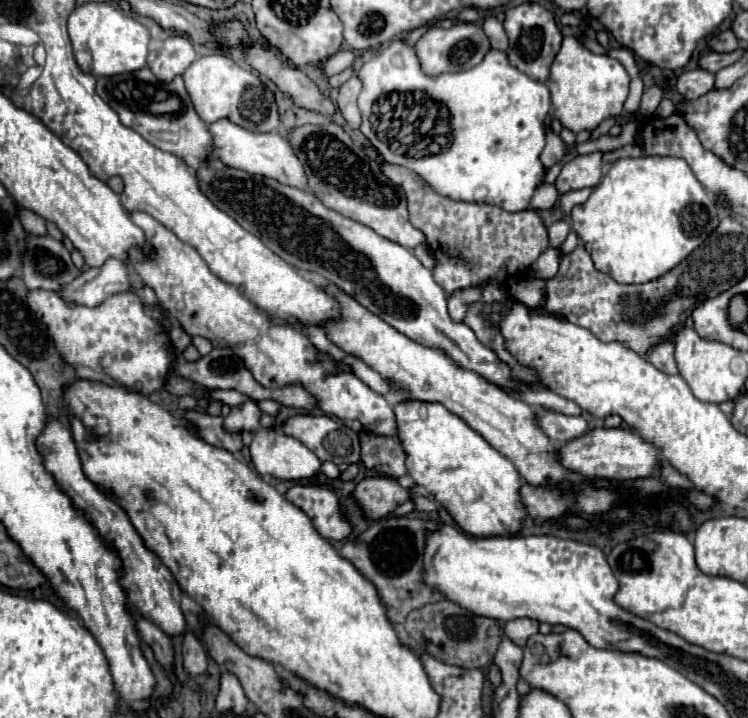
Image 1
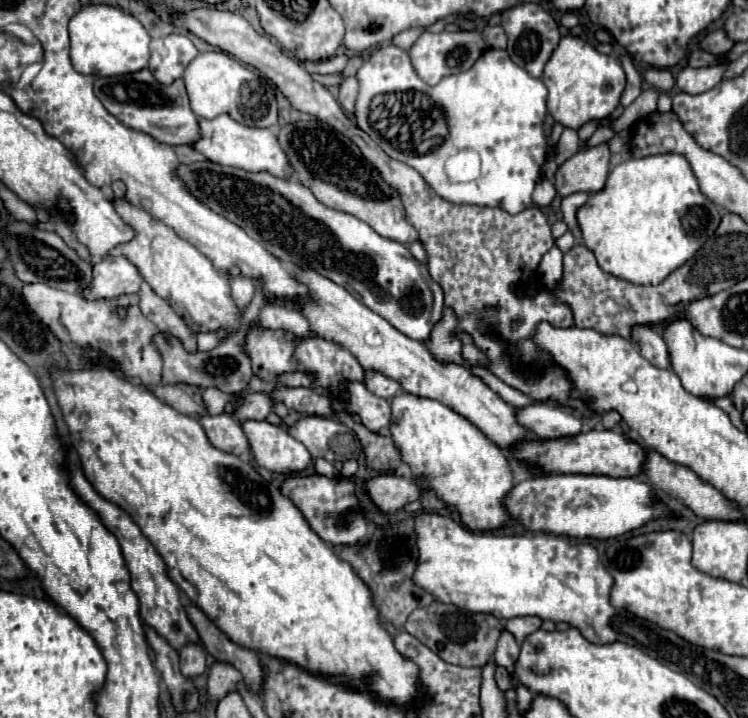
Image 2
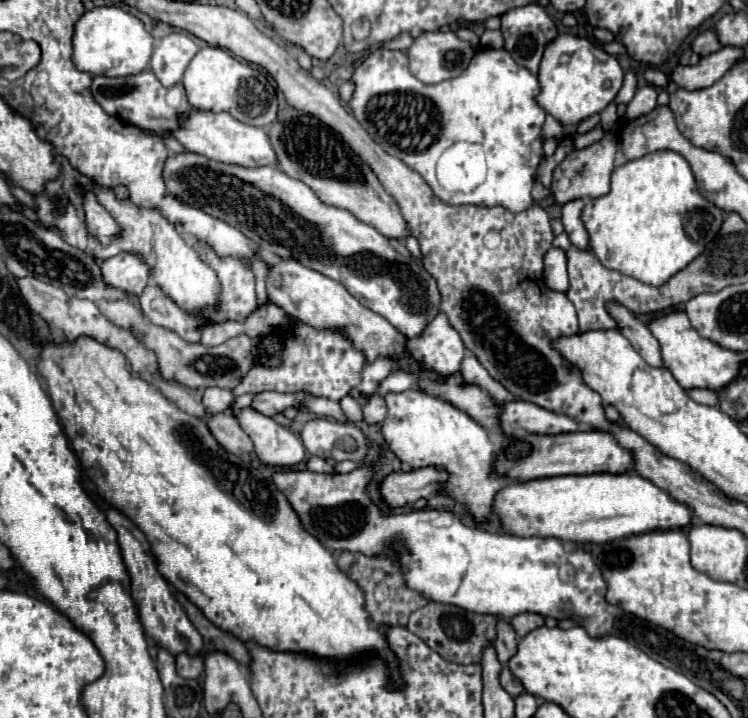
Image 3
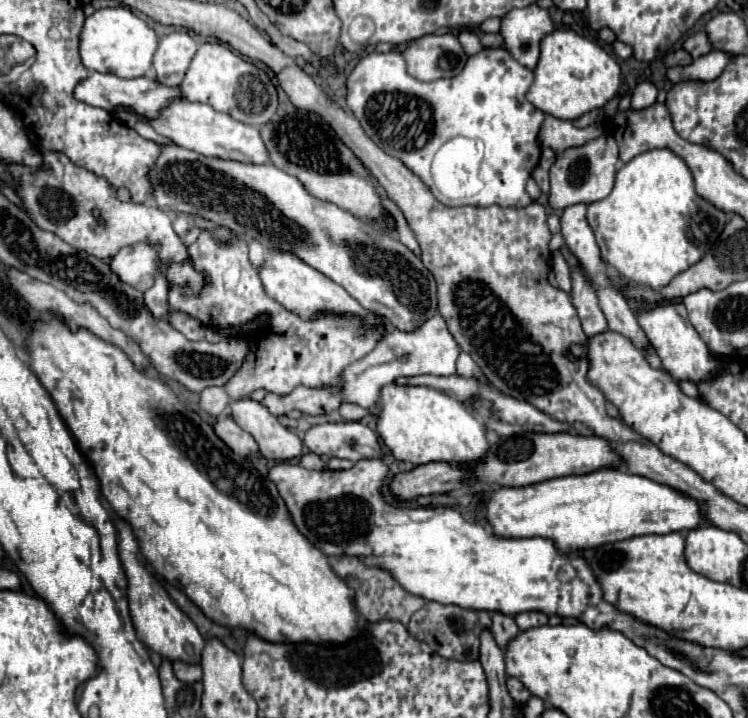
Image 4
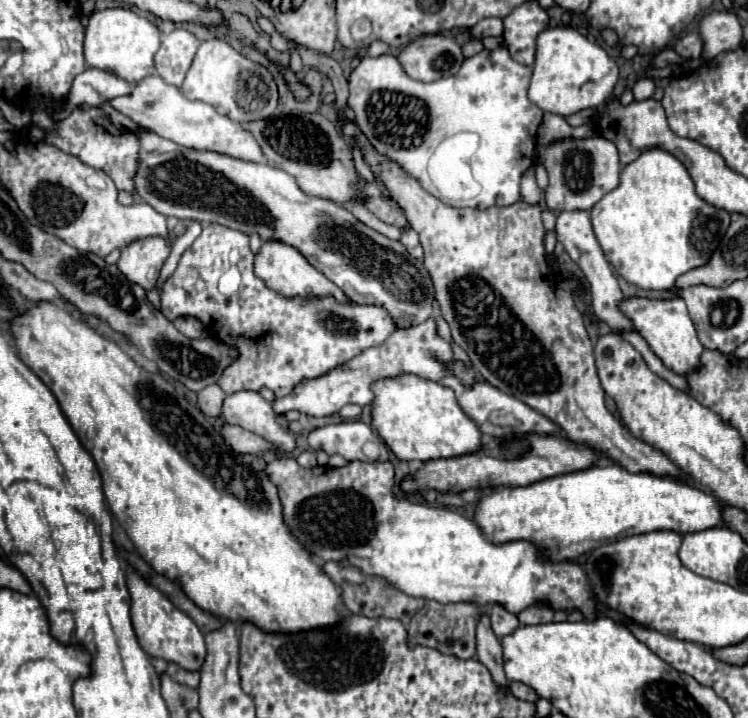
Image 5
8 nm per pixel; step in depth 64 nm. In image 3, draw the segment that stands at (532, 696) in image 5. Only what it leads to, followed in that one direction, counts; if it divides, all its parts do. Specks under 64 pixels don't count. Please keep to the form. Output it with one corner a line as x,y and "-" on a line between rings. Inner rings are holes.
504,666
504,670
502,670
502,674
500,674
500,682
502,682
502,688
504,688
512,698
516,698
516,696
520,696
520,694
526,692
524,686
520,684
520,680
516,680
506,666

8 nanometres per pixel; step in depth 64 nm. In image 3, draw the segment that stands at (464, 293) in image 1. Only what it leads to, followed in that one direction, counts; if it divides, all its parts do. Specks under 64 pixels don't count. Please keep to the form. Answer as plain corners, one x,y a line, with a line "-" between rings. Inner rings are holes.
440,312
420,336
406,338
406,354
440,376
452,376
458,372
466,348
444,312

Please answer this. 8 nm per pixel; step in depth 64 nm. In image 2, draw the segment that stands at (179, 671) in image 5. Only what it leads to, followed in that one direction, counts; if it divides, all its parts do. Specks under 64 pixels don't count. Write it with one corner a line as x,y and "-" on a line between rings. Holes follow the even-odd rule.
188,644
180,650
180,670
184,676
200,676
206,670
206,654
202,646

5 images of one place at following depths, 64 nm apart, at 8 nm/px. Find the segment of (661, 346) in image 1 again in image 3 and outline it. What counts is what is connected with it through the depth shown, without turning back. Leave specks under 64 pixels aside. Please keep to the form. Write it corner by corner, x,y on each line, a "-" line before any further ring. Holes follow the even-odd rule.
608,302
606,304
608,314
616,320
620,332
632,342
636,352
650,364
650,366
662,366
662,354
656,338
652,332
644,326
640,318
636,318
628,308
624,308
620,302

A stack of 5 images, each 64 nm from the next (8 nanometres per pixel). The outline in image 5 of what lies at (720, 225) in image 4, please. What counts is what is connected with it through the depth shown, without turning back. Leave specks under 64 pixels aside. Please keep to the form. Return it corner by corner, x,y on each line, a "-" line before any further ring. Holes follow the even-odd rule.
644,150
634,162
630,162
620,174
620,186
608,192
590,210
594,234
602,244
606,260
614,270
630,284
644,290
672,290
676,278
692,268
708,264
712,252
718,248
724,232
730,226
730,212
718,210
704,202
694,192
694,182
686,172
684,164
666,150

